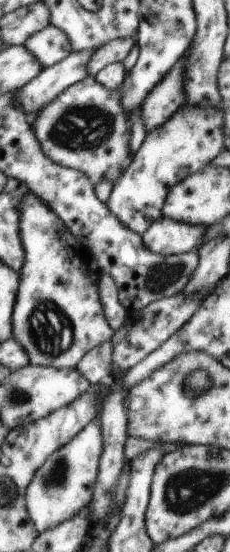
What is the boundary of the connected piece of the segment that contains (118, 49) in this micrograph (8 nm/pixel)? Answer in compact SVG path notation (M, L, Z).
M133 36L116 38L105 43L102 47L96 49L94 55L91 55L87 65L87 70L89 71L88 76L95 76L107 65L123 62L134 46L135 39Z

